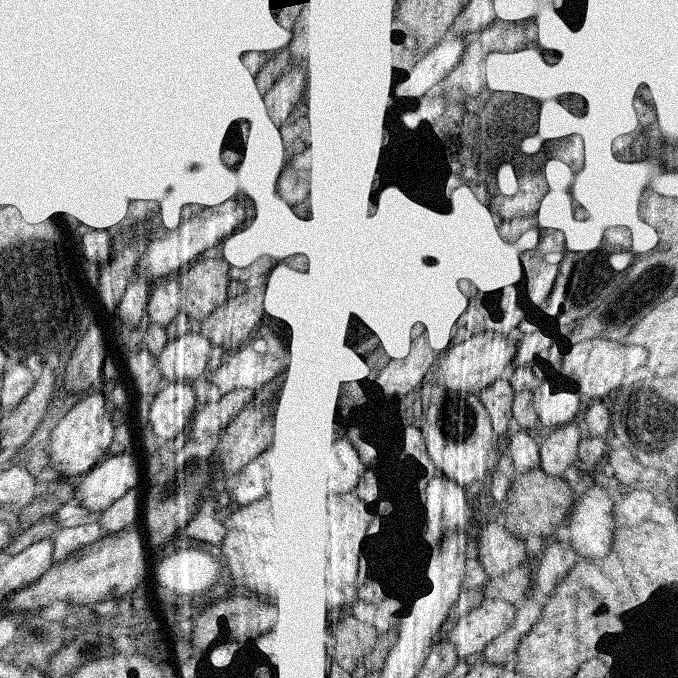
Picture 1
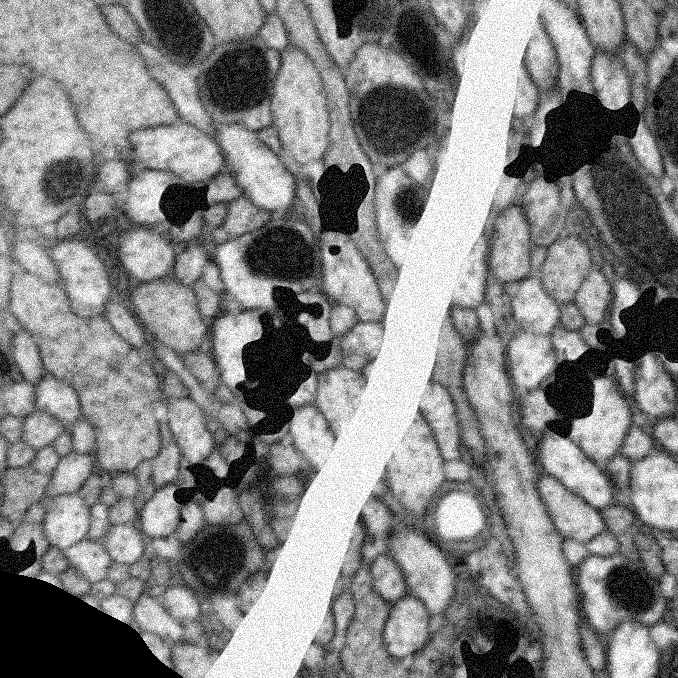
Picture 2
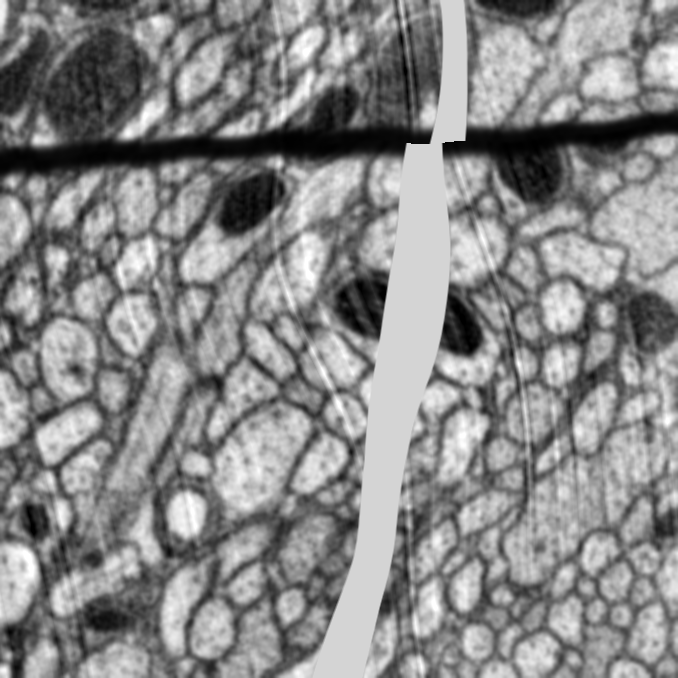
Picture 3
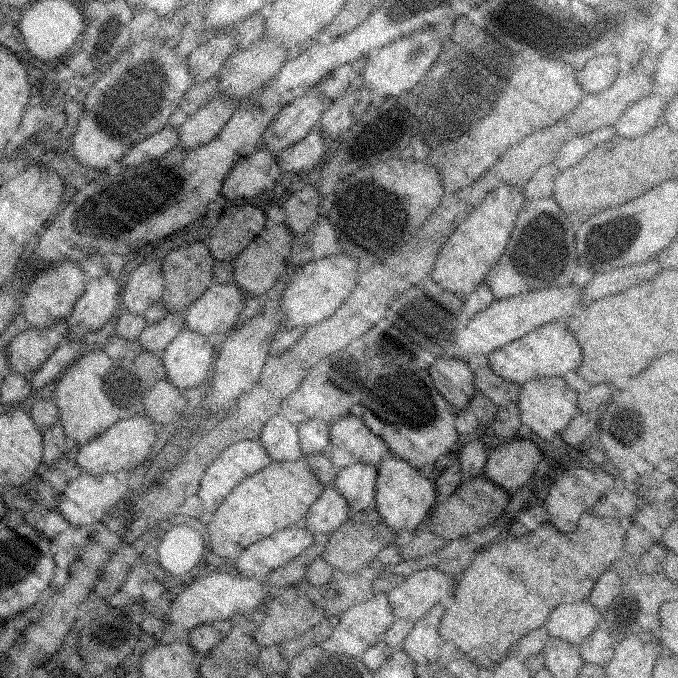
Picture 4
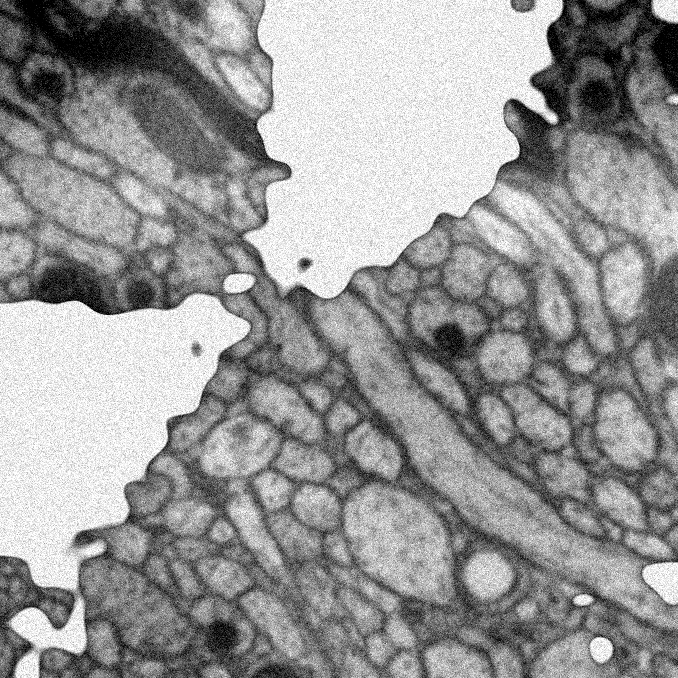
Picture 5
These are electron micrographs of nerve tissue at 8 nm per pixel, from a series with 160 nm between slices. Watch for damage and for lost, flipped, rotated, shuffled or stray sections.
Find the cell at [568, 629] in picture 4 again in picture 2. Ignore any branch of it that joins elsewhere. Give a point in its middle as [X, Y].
[57, 398]

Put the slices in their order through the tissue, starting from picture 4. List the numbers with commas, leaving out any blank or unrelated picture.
4, 2, 3, 1, 5

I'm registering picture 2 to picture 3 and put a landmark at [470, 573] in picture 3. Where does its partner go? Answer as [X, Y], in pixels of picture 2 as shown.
[166, 490]

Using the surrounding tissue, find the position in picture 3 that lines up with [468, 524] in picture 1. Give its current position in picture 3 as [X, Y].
[477, 421]

